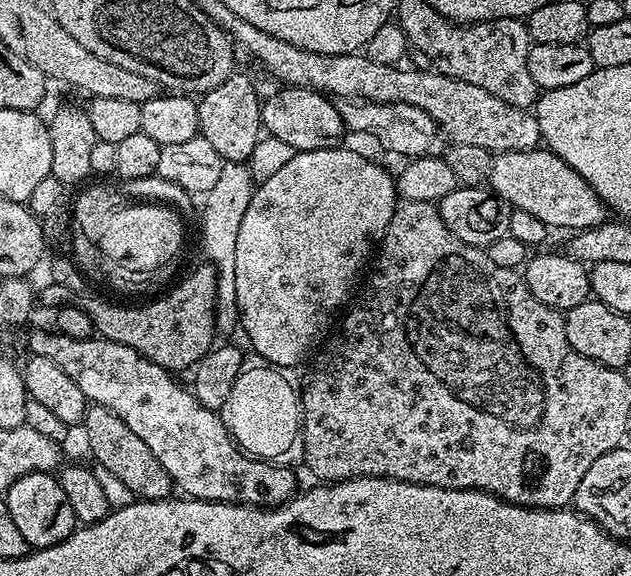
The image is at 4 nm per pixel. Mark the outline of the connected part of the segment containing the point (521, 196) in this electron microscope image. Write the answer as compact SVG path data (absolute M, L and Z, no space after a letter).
M539 146L527 152L499 152L493 157L489 187L500 198L510 203L511 209L528 210L535 218L540 218L547 229L570 228L581 230L595 228L607 219L608 209L602 199L568 166L555 152Z

